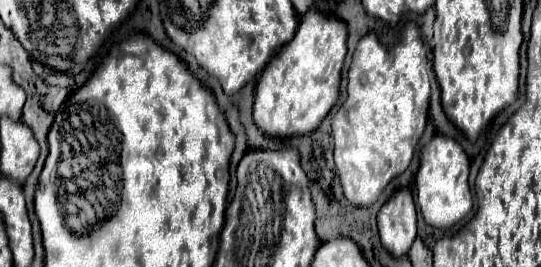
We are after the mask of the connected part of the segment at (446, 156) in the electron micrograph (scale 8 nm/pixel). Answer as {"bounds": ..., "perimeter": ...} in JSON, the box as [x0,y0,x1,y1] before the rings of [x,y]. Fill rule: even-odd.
{"bounds":[417,135,473,229],"perimeter":[[[435,135],[431,143],[423,149],[421,165],[417,171],[417,201],[425,223],[439,229],[455,225],[471,211],[473,197],[469,189],[469,157],[455,139]]]}

